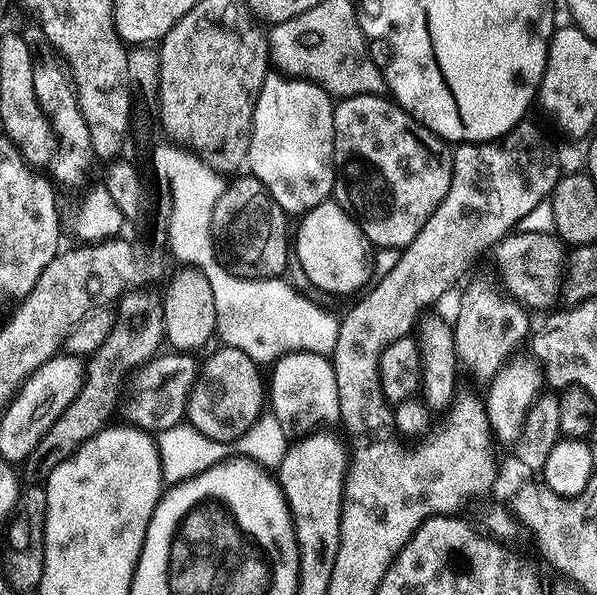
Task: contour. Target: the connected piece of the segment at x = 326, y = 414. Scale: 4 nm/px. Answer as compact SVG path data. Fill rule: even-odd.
M290 351L277 359L270 371L269 411L282 427L292 432L299 431L295 433L307 433L318 428L322 419L339 419L337 377L328 356Z

